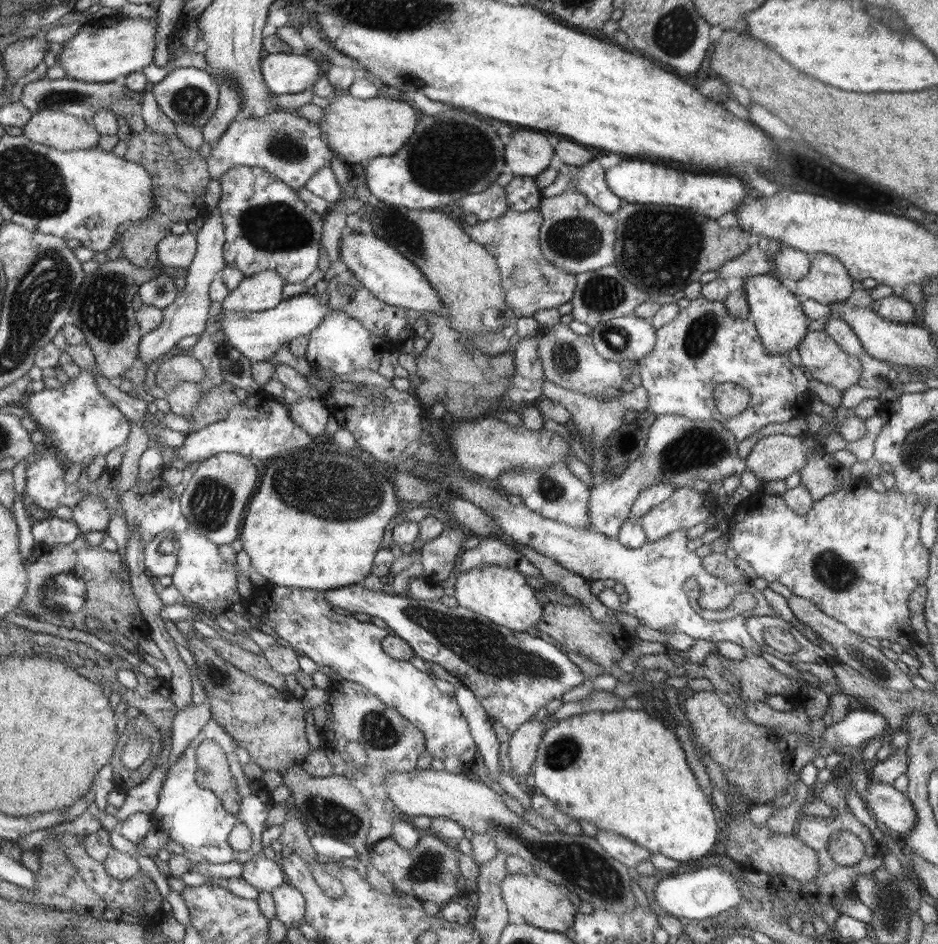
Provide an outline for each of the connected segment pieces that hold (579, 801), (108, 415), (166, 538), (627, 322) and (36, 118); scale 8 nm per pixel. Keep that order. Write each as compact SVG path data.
M644 709L641 710L616 710L616 711L593 711L582 715L572 716L562 720L556 725L548 726L543 734L542 742L539 744L536 760L533 762L532 771L529 777L531 790L546 796L564 814L577 820L586 820L597 826L599 830L614 832L617 835L625 836L628 840L635 842L638 846L645 848L651 854L658 853L674 858L674 860L696 860L704 854L708 854L714 846L719 846L721 834L721 823L718 818L719 813L713 803L709 802L706 794L701 790L694 773L686 761L684 750L680 747L680 741L676 737L674 730L663 717L652 716Z
M85 368L79 377L71 378L70 383L64 383L58 389L29 392L23 403L40 428L46 430L48 443L57 450L65 464L81 464L86 467L85 473L90 472L87 466L92 459L124 446L131 431L129 417L101 392L100 384L97 384L98 373L92 368Z
M171 530L162 531L144 544L145 569L150 576L175 577L181 561L178 540Z
M633 314L599 323L590 336L598 354L606 360L639 361L652 352L656 331L648 321Z
M56 110L33 113L21 129L22 135L30 140L62 152L96 147L101 136L91 120Z

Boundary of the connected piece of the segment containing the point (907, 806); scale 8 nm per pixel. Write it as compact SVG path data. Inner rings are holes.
M873 780L866 788L866 804L883 830L894 830L898 839L915 825L912 802L890 784Z

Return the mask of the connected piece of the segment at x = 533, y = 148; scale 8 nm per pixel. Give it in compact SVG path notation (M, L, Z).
M516 130L509 136L503 152L505 166L513 177L536 178L552 162L555 148L548 141L547 134L533 130Z

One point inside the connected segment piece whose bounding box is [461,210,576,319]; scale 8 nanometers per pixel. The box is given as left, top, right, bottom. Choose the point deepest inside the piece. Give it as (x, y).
(530, 282)

